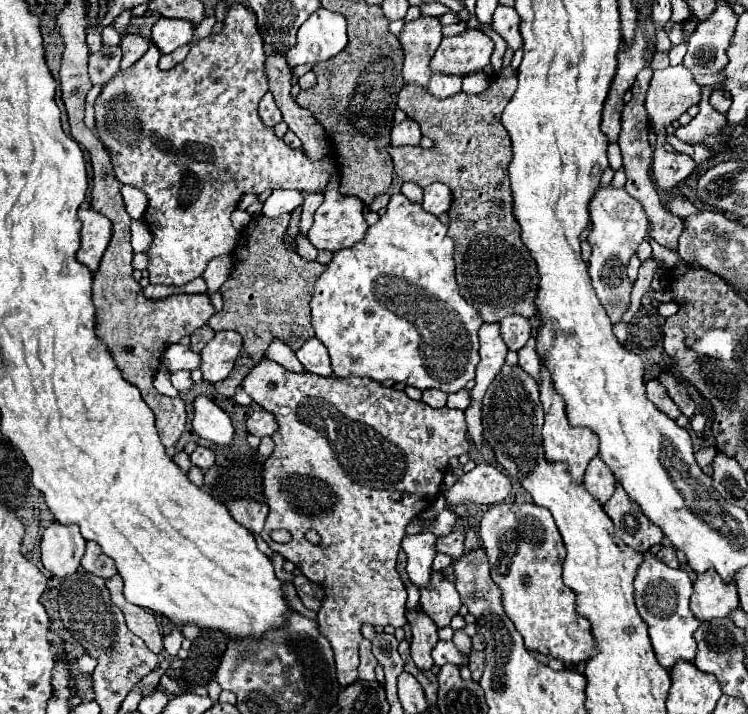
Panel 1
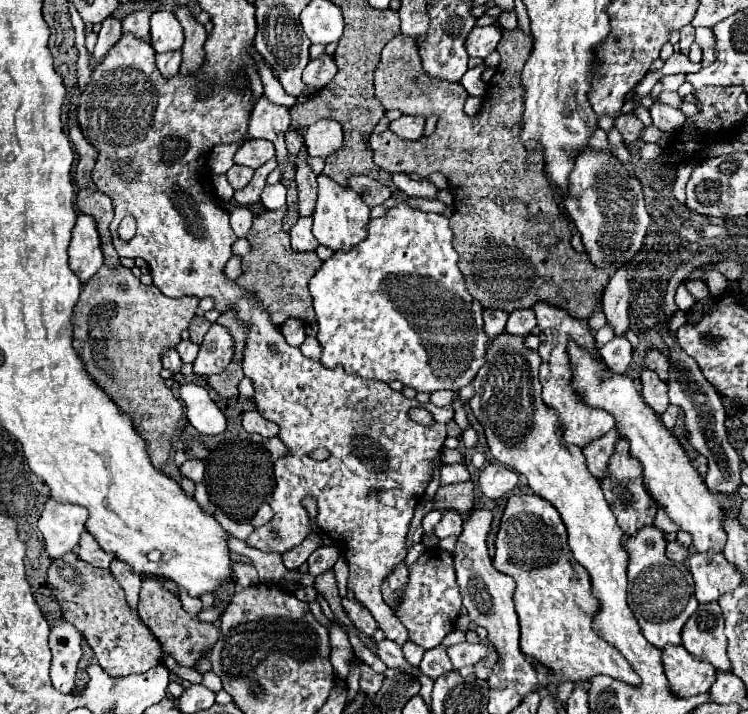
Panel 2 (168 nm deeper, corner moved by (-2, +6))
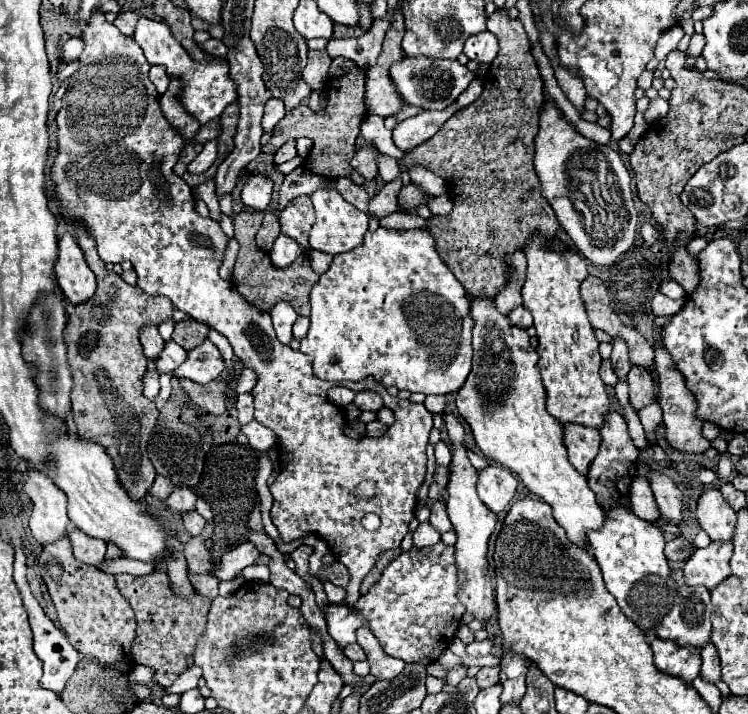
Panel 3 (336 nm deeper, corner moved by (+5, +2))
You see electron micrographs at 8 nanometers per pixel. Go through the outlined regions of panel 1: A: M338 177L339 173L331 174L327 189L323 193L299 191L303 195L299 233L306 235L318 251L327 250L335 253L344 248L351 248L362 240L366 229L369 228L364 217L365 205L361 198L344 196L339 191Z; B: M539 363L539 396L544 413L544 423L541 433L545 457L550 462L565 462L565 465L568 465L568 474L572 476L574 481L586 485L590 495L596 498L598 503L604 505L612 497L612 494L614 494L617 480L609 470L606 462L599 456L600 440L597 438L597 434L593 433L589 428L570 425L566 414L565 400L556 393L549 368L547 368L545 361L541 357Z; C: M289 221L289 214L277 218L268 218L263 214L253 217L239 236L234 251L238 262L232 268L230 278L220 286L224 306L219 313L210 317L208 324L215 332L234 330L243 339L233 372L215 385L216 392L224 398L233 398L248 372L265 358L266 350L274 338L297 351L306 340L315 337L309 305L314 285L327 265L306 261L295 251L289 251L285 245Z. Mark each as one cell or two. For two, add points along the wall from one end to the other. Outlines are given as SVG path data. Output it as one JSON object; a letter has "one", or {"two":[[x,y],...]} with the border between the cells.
{"A":{"two":[[323,193],[322,200],[313,213],[312,223],[306,234]]},"B":{"two":[[598,455],[587,464],[583,473],[583,482]]},"C":"one"}

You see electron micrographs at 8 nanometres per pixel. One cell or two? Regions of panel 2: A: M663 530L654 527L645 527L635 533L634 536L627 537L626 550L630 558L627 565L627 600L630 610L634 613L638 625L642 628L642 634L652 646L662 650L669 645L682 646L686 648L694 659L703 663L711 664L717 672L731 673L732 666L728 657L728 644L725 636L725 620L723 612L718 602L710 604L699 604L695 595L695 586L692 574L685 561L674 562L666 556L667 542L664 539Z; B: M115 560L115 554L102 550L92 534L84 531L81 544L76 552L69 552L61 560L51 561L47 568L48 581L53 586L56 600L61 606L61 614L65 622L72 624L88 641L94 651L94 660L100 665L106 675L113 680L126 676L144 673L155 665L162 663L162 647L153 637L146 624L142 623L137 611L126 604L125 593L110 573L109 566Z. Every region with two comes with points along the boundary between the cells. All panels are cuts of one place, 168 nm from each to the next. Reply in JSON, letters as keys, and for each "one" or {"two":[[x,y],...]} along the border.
{"A":{"two":[[699,604],[681,629],[682,645]]},"B":{"two":[[76,552],[86,562],[108,569]]}}

